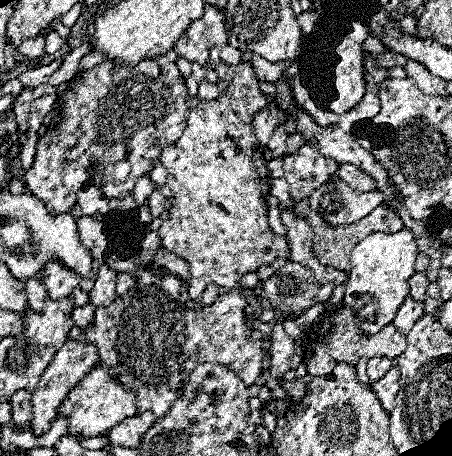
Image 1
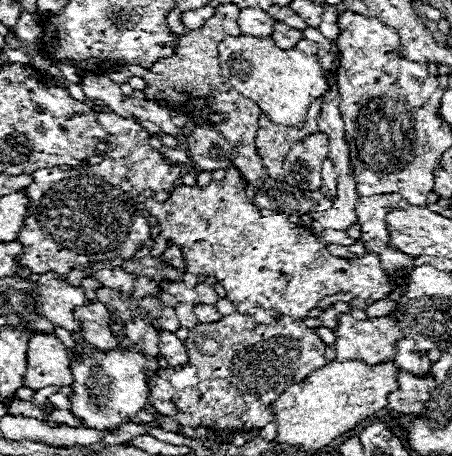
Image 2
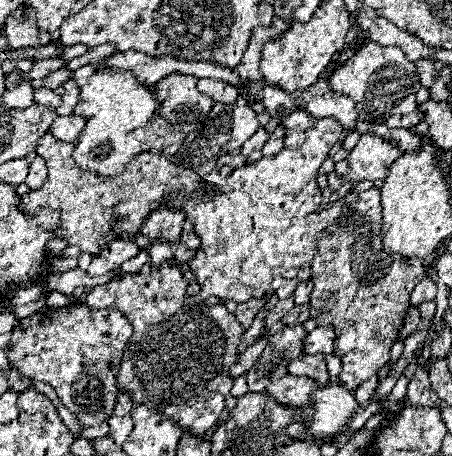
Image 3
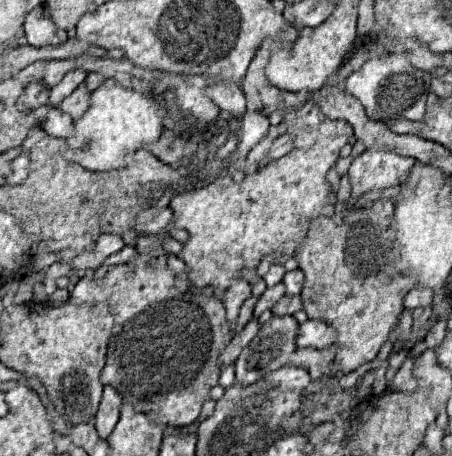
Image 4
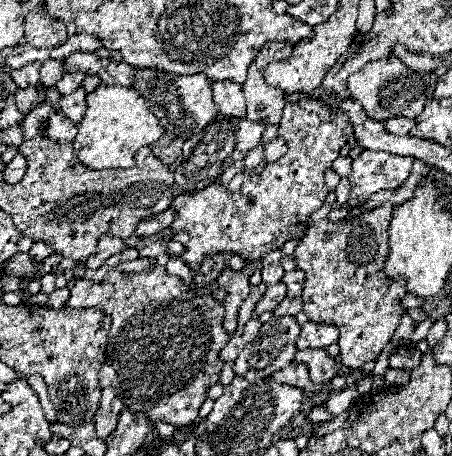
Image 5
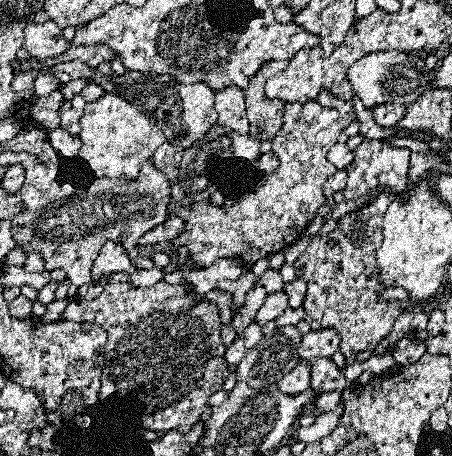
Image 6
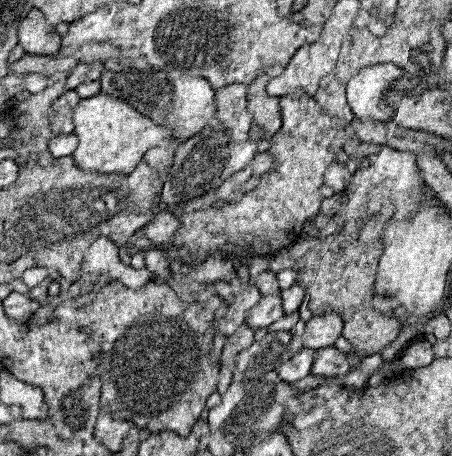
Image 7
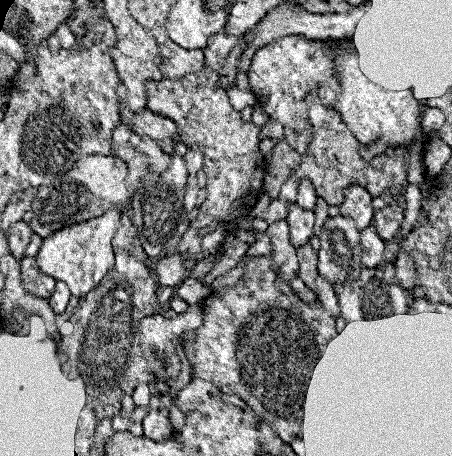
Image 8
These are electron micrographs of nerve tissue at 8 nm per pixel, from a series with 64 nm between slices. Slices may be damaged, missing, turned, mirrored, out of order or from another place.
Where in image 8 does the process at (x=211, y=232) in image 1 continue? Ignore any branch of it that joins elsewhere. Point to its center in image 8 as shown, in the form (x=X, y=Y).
(x=231, y=154)

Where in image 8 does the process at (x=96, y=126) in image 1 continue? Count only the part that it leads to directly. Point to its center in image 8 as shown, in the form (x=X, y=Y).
(x=334, y=164)

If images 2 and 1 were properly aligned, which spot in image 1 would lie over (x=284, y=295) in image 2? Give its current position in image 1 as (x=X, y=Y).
(x=201, y=141)

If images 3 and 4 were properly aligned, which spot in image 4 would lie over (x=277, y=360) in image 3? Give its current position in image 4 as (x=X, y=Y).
(x=267, y=351)

